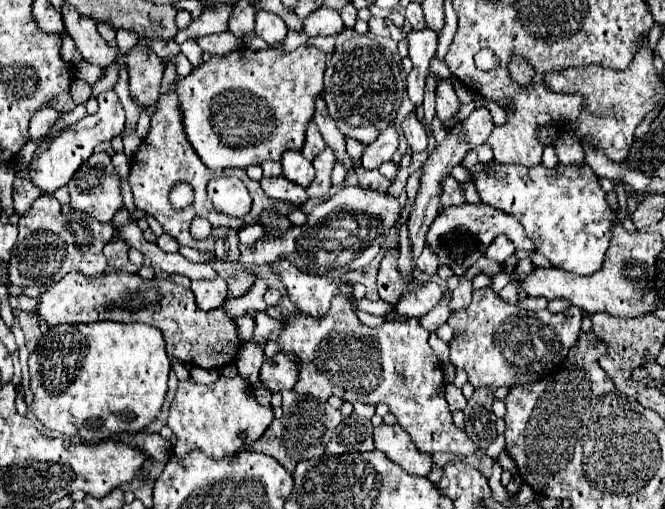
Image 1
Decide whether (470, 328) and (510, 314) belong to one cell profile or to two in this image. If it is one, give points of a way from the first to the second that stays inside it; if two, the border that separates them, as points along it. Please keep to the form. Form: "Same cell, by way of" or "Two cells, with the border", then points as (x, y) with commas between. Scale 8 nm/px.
Same cell, by way of (475, 328)

